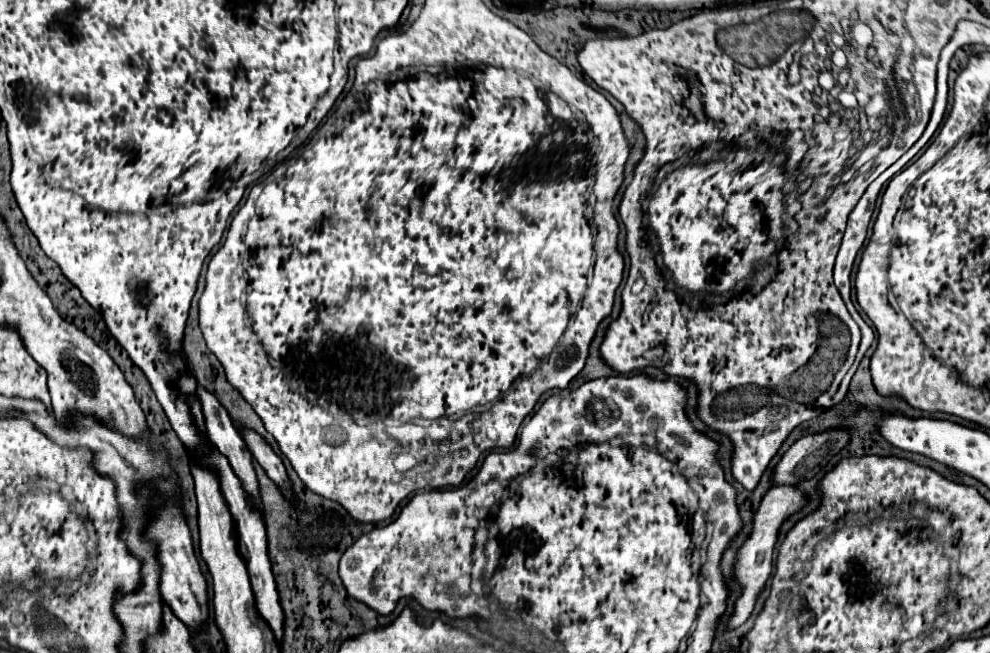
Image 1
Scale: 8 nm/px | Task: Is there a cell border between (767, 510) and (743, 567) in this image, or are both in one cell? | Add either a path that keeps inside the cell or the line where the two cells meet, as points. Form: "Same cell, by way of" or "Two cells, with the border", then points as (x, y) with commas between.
Same cell, by way of (757, 538)

